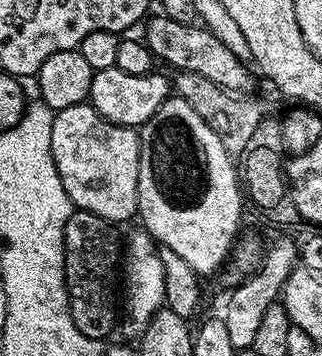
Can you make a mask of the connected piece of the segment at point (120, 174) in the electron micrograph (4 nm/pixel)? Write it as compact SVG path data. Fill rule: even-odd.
M88 101L63 108L53 115L51 156L63 188L78 210L95 212L114 224L137 214L141 140L132 126L111 124Z

